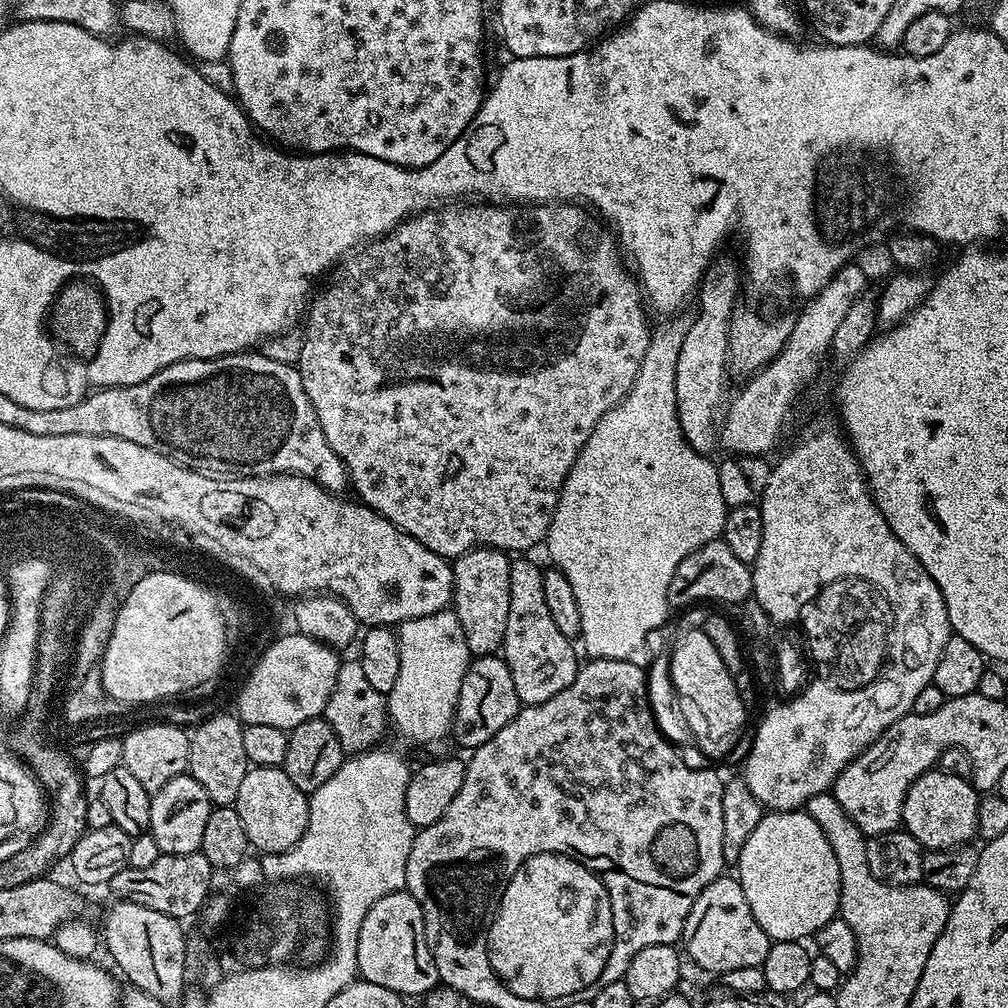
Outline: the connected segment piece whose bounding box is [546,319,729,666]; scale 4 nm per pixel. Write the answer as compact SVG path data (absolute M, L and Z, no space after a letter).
M675 320L652 332L652 341L648 343L634 386L630 386L622 402L602 414L590 438L586 438L586 446L582 446L562 486L546 537L546 549L552 559L549 561L570 578L574 598L578 598L578 614L582 614L578 640L584 643L587 655L593 660L647 665L650 660L648 635L662 627L670 613L668 591L674 572L691 552L724 535L729 509L726 502L722 502L717 461L697 450L693 441L691 444L684 437L685 425L676 409L678 353L682 350L688 324Z

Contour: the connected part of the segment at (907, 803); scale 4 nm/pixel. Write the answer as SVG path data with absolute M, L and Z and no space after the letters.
M933 770L922 774L910 786L910 790L902 797L902 828L913 836L921 848L957 848L959 844L967 844L977 835L980 827L980 796L969 781L958 778L954 774L946 774Z

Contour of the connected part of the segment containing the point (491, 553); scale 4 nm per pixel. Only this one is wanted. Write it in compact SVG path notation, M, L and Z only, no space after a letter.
M471 548L466 554L455 557L451 561L454 574L454 590L452 591L451 611L455 612L462 626L462 634L466 634L466 646L473 657L490 656L499 653L504 646L506 634L506 618L510 618L510 570L512 560L509 553L501 548Z

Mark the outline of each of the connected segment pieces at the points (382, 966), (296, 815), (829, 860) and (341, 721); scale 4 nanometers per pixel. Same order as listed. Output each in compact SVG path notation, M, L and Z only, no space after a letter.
M407 890L386 894L386 898L378 898L378 902L370 906L370 914L366 914L362 922L362 934L358 934L358 976L366 982L374 982L374 986L386 986L386 990L394 990L405 998L423 997L440 984L440 975L426 942L422 906L418 906Z
M249 767L246 778L242 778L242 787L238 789L235 807L238 818L246 830L246 838L253 849L260 854L278 854L288 852L306 834L308 825L309 793L298 790L294 782L284 773L283 767Z
M807 810L794 812L769 811L758 822L754 834L742 846L742 854L738 861L738 879L742 886L742 894L746 894L746 902L750 902L750 911L758 926L768 935L769 941L798 940L801 942L815 937L826 922L837 919L840 911L840 871L838 858L834 858L834 850L830 850L830 842L826 842L826 834L822 834L822 826L810 818Z
M345 659L339 668L334 690L324 707L324 719L330 722L331 728L338 736L345 753L365 752L375 747L388 730L388 707L385 695L368 683L359 659Z

